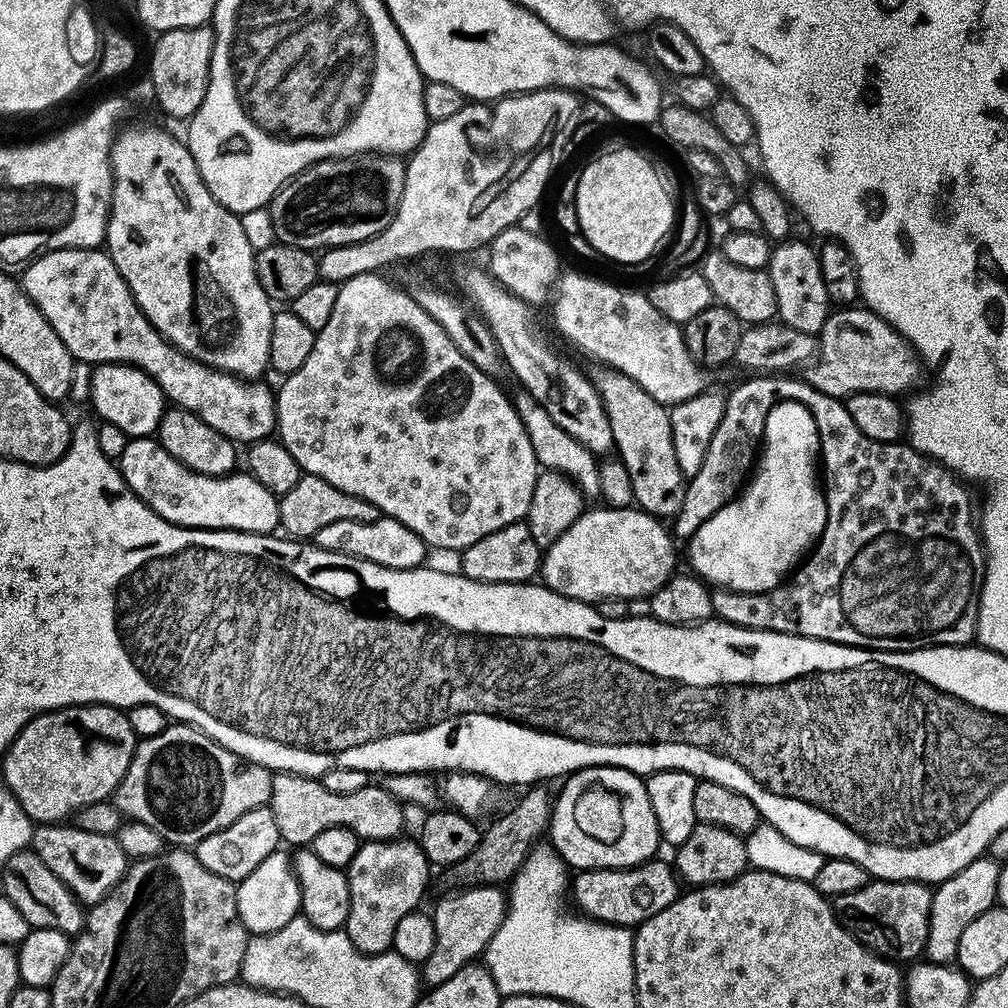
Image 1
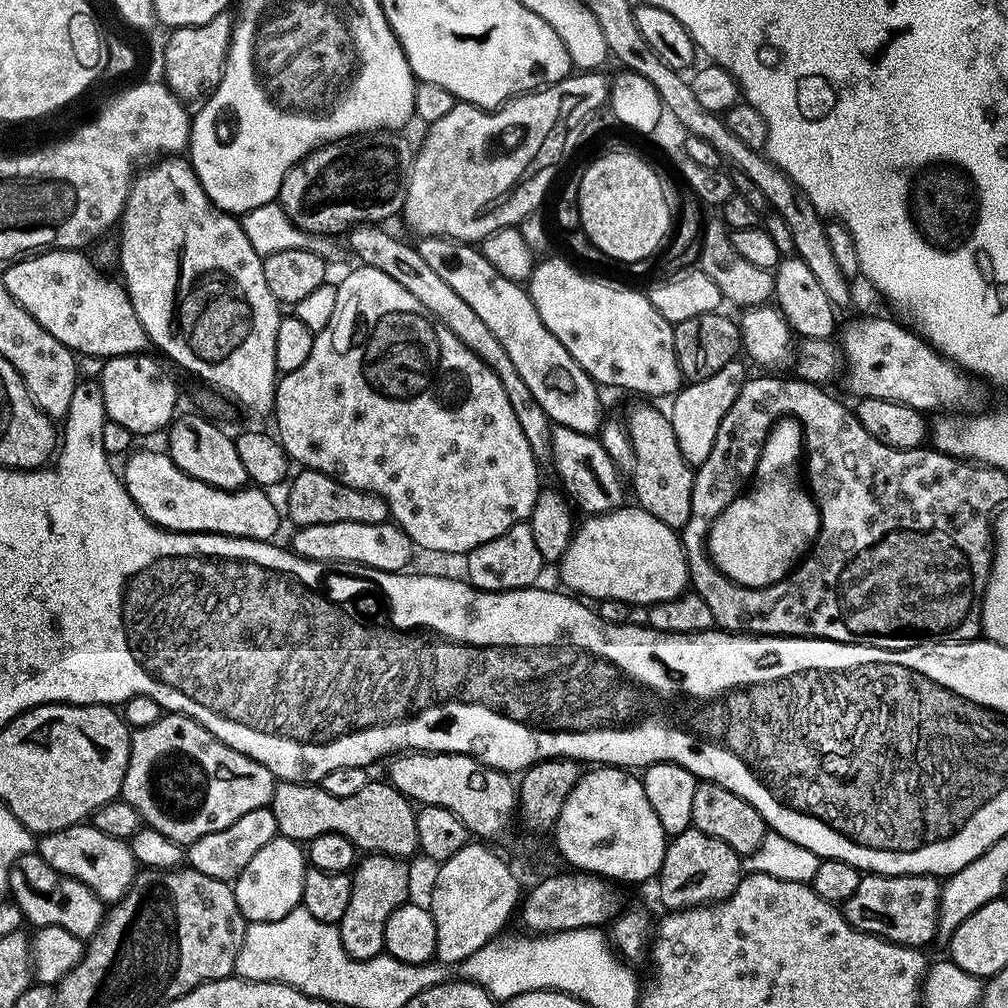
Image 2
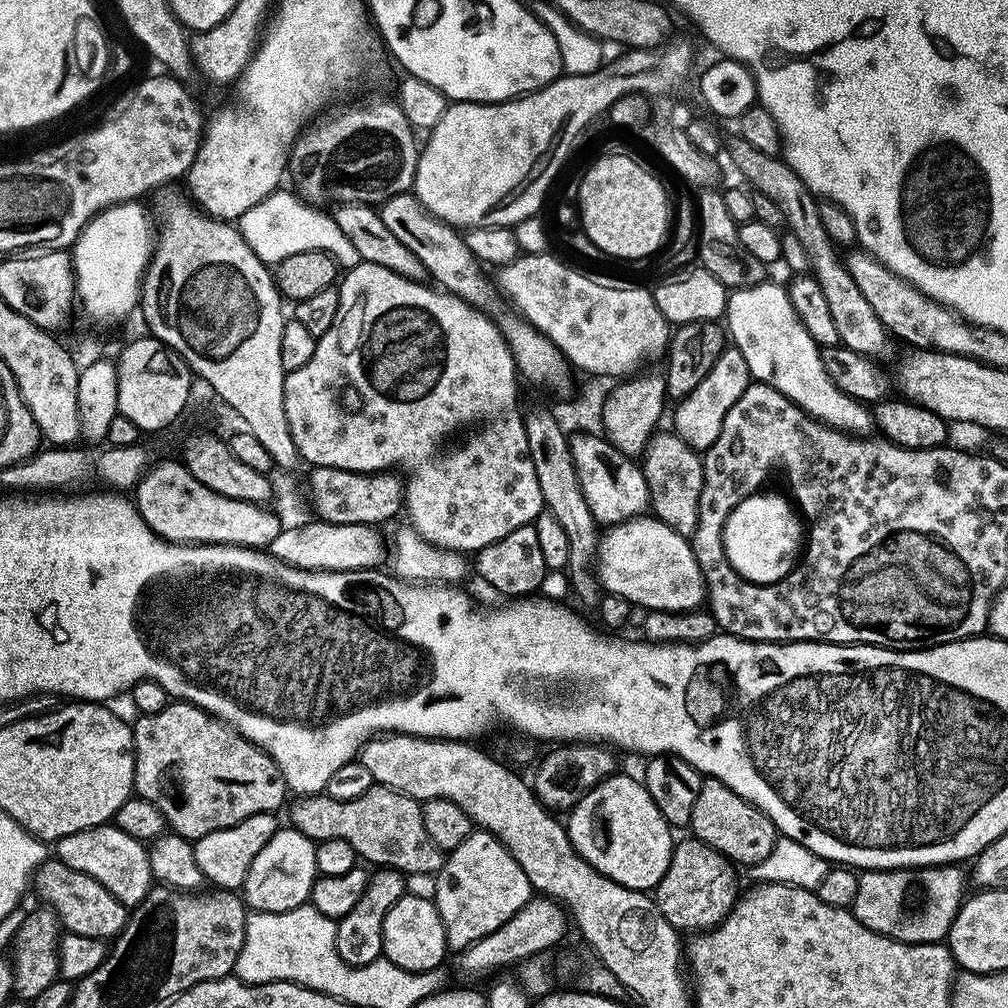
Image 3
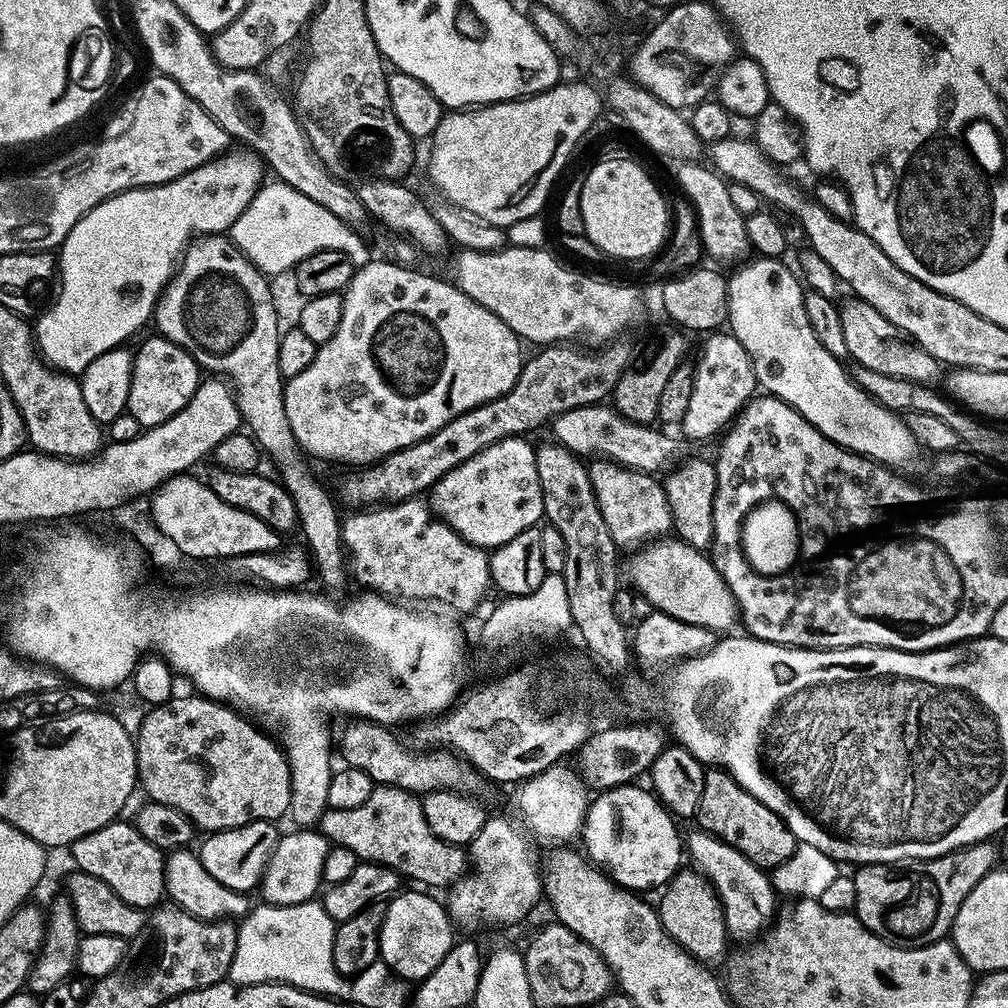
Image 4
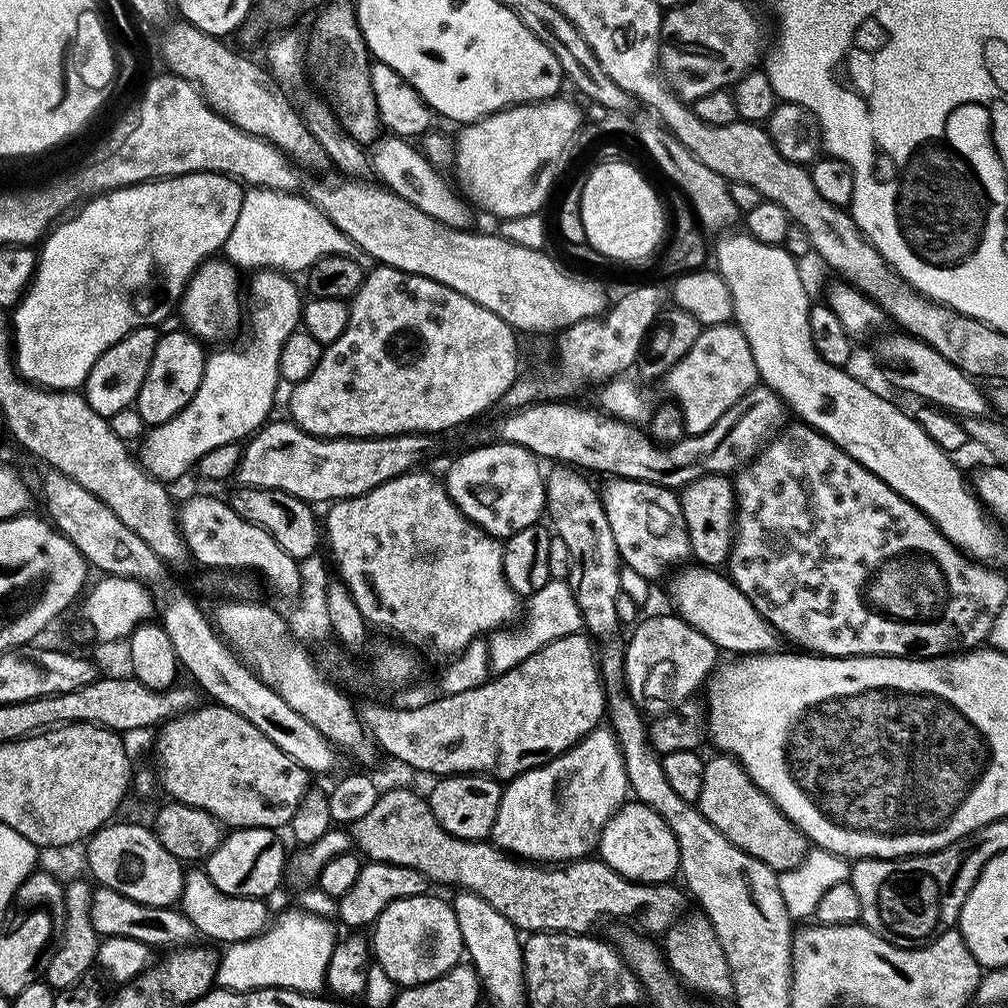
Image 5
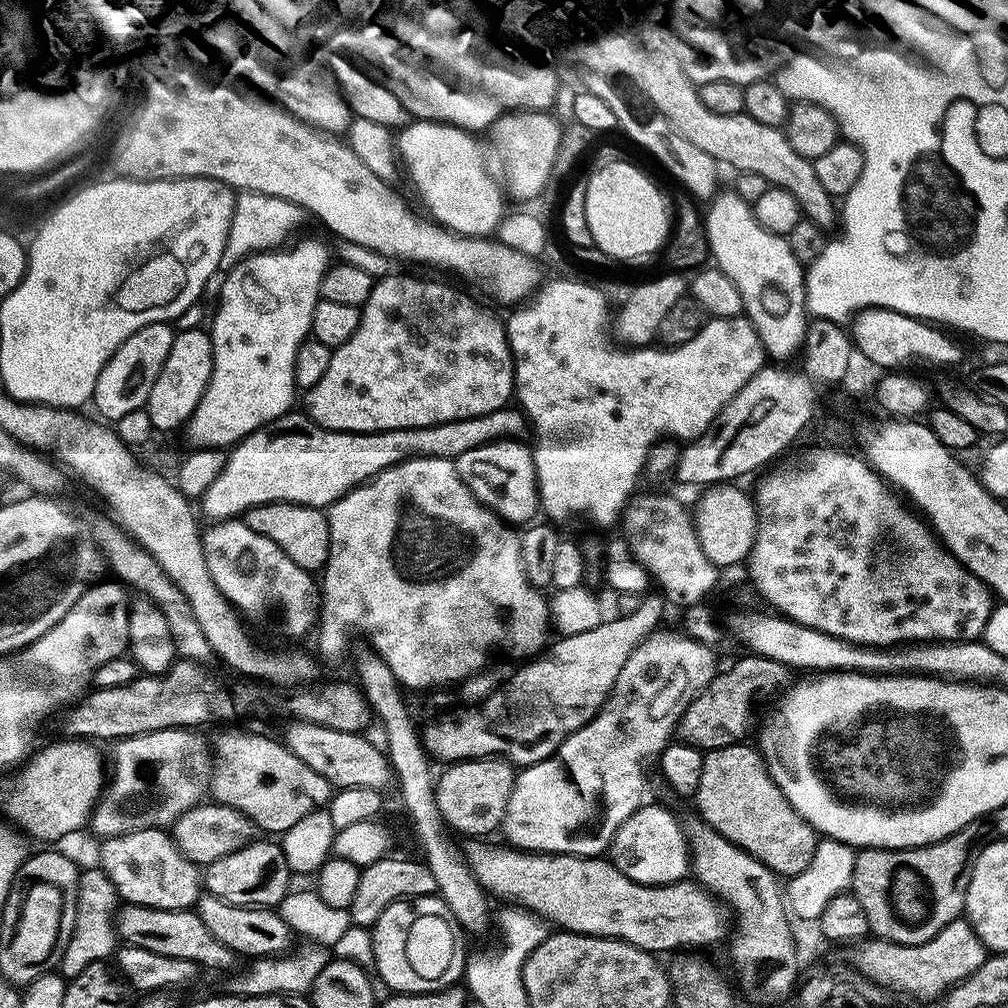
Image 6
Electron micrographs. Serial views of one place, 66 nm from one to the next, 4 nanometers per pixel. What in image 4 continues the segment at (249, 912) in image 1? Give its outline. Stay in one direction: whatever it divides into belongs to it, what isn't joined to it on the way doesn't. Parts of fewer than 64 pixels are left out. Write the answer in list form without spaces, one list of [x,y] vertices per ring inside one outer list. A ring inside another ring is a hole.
[[[292,830],[292,833],[281,835],[280,844],[274,850],[274,854],[268,863],[268,869],[264,875],[262,893],[269,905],[273,908],[282,906],[298,906],[299,904],[313,903],[321,895],[324,884],[324,867],[330,851],[328,839],[319,830]]]

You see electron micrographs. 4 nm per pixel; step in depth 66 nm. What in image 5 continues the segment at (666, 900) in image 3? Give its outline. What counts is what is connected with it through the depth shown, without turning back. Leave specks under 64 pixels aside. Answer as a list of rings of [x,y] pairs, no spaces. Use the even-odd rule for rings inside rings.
[[[685,915],[663,937],[662,951],[668,961],[668,967],[689,993],[697,997],[709,996],[712,1000],[731,1001],[735,994],[735,986],[726,953],[716,937],[715,926],[706,915],[697,915]]]

